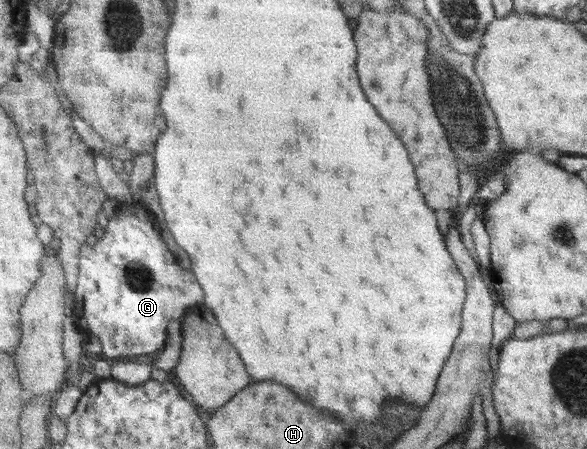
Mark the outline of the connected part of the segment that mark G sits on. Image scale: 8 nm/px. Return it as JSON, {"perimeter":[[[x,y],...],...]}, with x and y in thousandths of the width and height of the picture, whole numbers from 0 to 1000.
{"perimeter":[[[235,477],[213,488],[191,483],[175,528],[158,548],[140,552],[135,626],[126,653],[126,702],[138,715],[148,748],[165,751],[172,759],[175,797],[194,806],[276,780],[288,719],[308,717],[325,684],[349,677],[349,648],[336,630],[332,608],[312,599],[298,572],[274,532],[274,514],[264,506],[264,497]]]}

